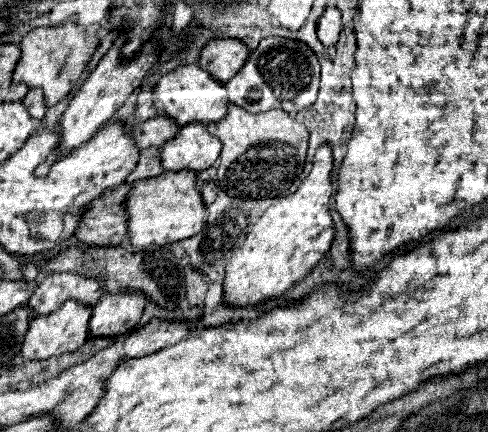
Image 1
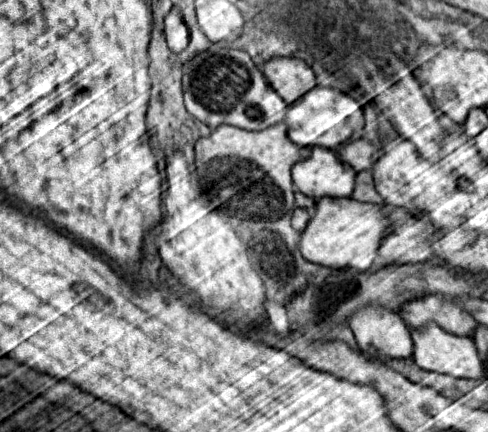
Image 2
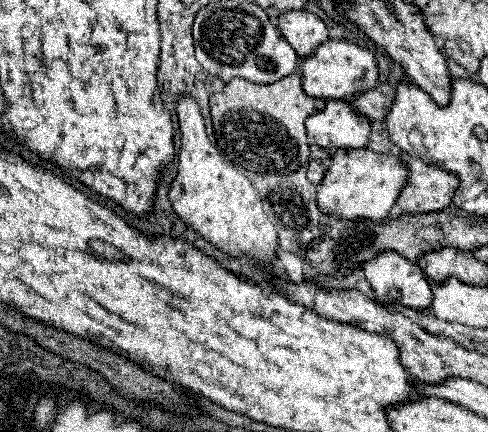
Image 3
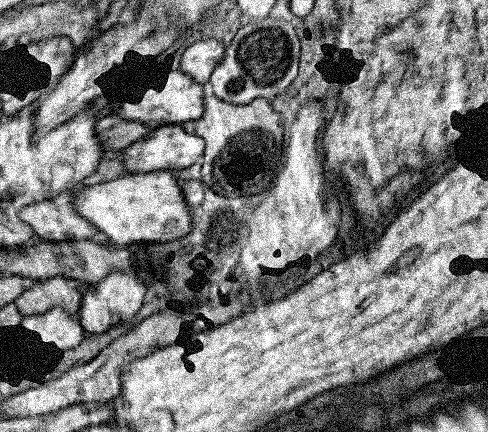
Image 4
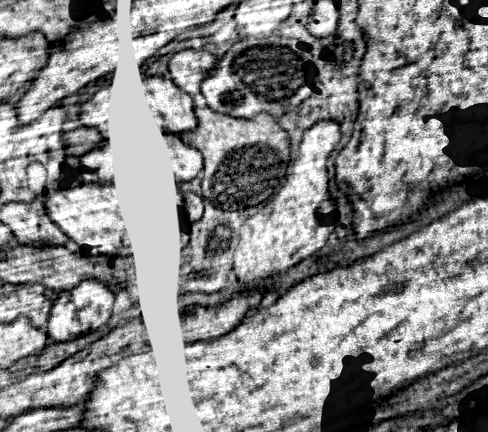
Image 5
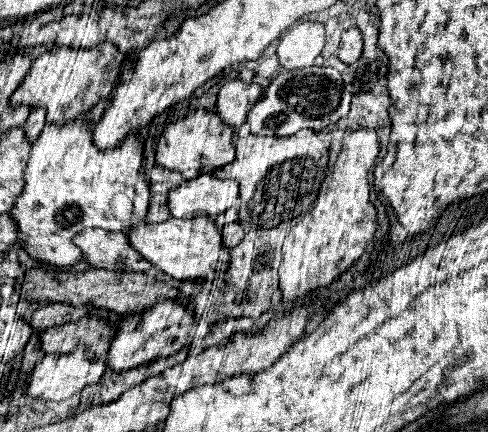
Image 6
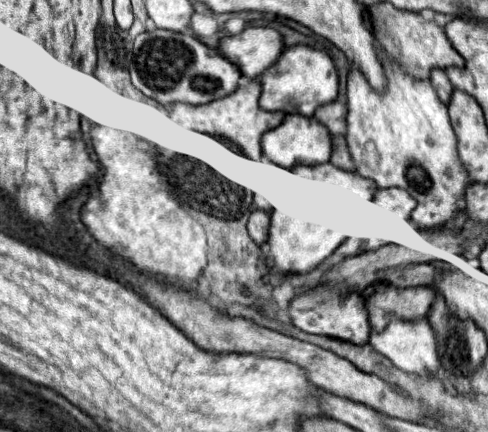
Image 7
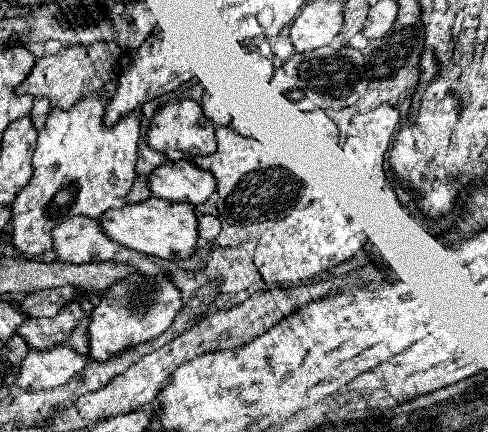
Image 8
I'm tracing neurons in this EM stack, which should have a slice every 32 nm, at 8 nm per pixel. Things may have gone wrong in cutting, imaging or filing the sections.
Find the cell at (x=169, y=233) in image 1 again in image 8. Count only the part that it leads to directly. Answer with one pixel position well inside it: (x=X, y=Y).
(x=167, y=228)

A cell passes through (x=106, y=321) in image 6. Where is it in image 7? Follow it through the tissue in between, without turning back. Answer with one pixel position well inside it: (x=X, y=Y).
(x=382, y=304)

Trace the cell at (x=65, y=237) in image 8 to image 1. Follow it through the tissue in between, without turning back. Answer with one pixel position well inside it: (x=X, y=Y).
(x=104, y=223)

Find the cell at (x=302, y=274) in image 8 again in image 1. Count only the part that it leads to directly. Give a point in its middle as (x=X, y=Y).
(x=295, y=231)

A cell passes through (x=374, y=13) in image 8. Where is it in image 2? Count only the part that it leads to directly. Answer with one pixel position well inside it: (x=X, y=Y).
(x=176, y=33)

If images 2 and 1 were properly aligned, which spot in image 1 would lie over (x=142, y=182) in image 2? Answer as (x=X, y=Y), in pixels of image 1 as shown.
(x=358, y=171)

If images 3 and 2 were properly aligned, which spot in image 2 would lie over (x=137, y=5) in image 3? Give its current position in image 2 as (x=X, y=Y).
(x=125, y=49)

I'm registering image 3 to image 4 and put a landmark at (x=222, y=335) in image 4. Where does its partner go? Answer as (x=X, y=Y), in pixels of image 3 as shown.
(x=289, y=314)

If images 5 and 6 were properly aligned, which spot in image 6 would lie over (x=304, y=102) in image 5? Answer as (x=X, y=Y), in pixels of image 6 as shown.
(x=342, y=119)

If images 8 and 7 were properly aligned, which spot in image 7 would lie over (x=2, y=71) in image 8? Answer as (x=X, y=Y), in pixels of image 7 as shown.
(x=475, y=41)

